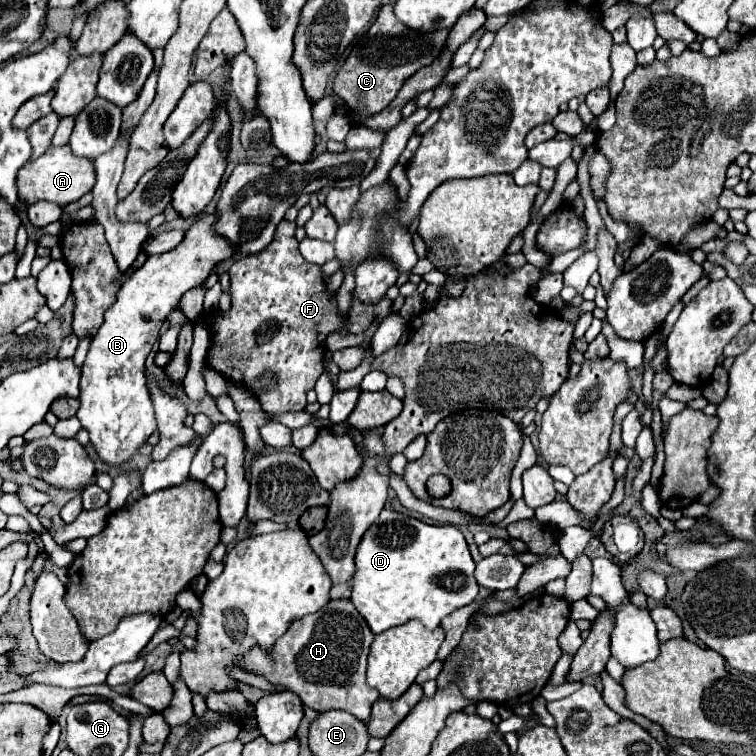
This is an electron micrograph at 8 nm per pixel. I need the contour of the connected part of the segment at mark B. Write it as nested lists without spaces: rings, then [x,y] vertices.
[[[216,215],[200,217],[186,231],[178,249],[148,257],[146,263],[124,281],[116,303],[106,311],[104,323],[90,343],[80,377],[82,405],[76,417],[90,433],[90,443],[100,461],[110,467],[128,463],[156,429],[156,413],[144,375],[144,361],[160,337],[162,323],[186,291],[204,283],[212,269],[230,259],[236,251],[234,245],[228,245],[228,241],[216,233],[214,221],[218,221]]]

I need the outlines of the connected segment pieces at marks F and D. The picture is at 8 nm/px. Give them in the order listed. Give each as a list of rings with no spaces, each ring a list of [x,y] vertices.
[[[282,221],[264,253],[238,259],[230,267],[230,309],[226,313],[222,309],[208,313],[212,333],[206,357],[208,367],[246,389],[254,389],[258,377],[272,373],[276,377],[274,389],[258,389],[256,395],[266,413],[304,409],[306,391],[314,389],[318,377],[324,373],[322,359],[330,333],[338,333],[346,327],[350,335],[358,335],[364,333],[374,319],[382,321],[392,313],[392,299],[388,297],[374,305],[352,297],[348,313],[342,315],[336,291],[328,289],[328,281],[322,277],[318,265],[304,261],[294,231],[296,223]]]
[[[382,509],[378,521],[370,525],[370,529],[362,537],[362,543],[358,543],[354,561],[356,573],[350,579],[350,601],[354,603],[358,613],[362,613],[372,633],[382,633],[410,619],[420,619],[426,629],[436,629],[444,617],[472,603],[478,595],[478,583],[474,579],[476,565],[468,551],[464,535],[454,525],[428,525],[404,513]]]

